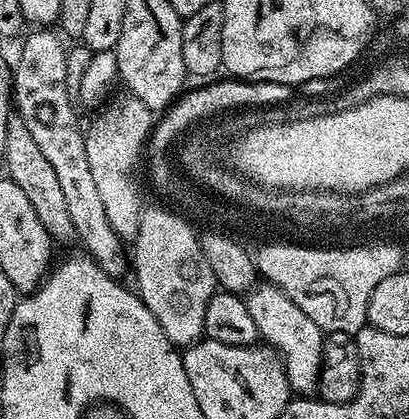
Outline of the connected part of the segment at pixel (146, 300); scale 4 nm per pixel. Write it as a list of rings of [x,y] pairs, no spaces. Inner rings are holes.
[[[146,206],[141,213],[139,233],[131,240],[131,271],[137,274],[137,295],[143,301],[143,305],[151,309],[151,317],[159,321],[159,329],[167,333],[167,341],[171,341],[178,349],[198,343],[205,334],[207,301],[213,296],[214,291],[218,290],[218,286],[211,265],[207,265],[207,257],[203,257],[198,232],[193,232],[192,225],[183,216],[176,215],[165,207]]]

